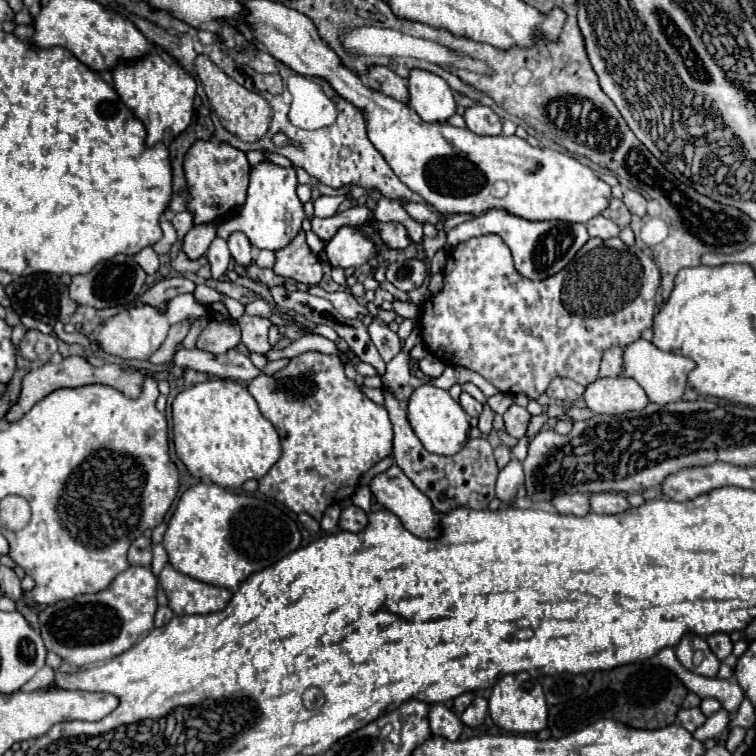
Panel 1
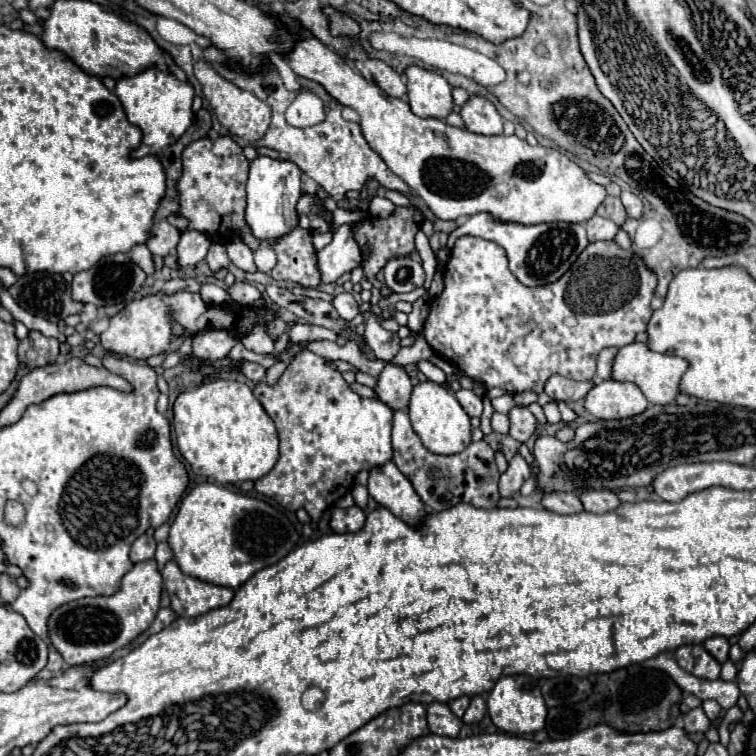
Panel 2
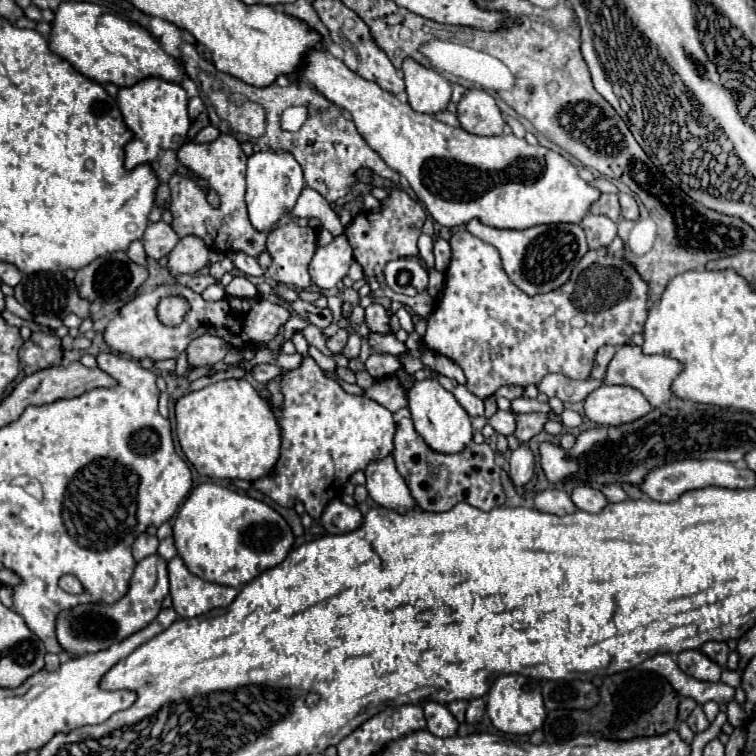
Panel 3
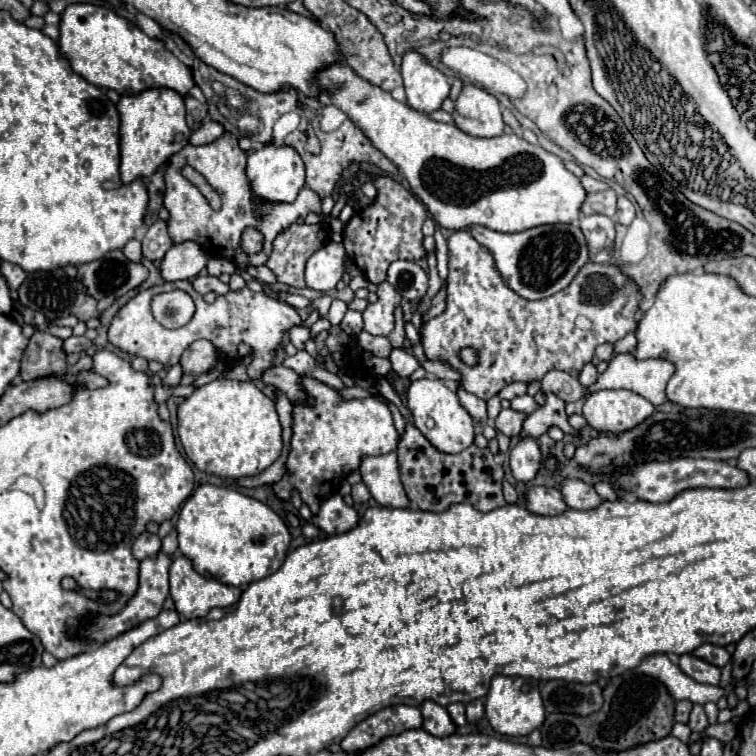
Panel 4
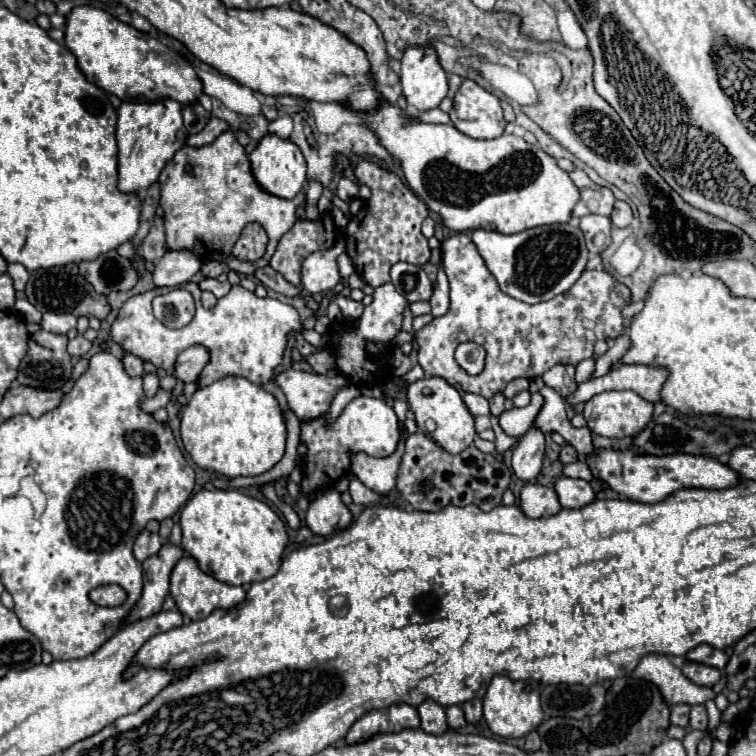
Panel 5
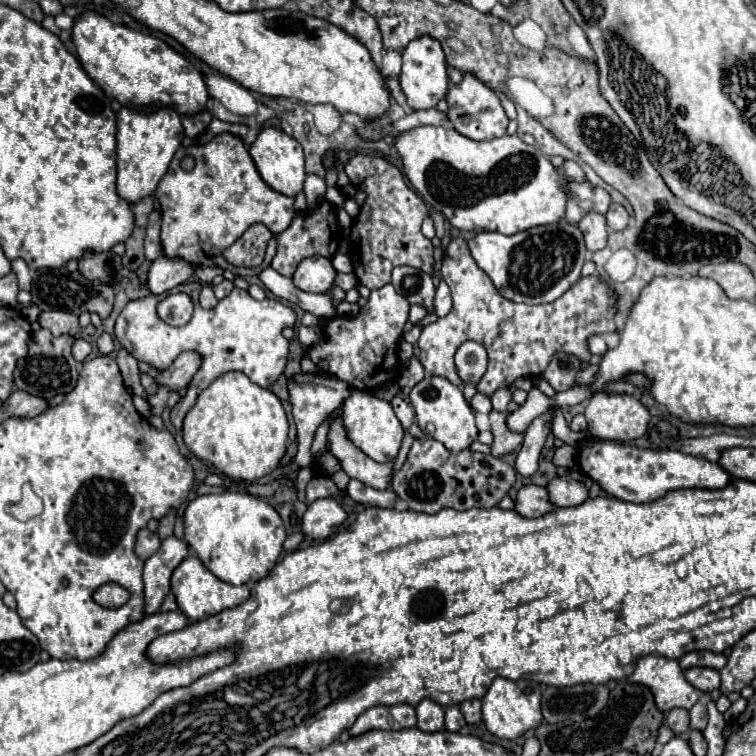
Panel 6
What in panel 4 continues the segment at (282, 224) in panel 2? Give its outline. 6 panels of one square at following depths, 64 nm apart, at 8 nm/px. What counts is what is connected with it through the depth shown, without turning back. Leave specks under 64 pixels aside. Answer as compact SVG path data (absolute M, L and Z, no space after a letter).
M268 144L262 150L256 150L248 156L246 176L248 176L254 200L258 200L258 202L294 202L298 192L304 186L304 164L294 148Z

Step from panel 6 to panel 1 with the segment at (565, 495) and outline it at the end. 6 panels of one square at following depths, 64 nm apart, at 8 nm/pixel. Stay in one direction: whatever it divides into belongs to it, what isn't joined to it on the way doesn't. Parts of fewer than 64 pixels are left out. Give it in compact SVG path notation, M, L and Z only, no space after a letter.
M616 492L592 494L590 504L592 504L592 512L596 512L596 514L620 514L620 512L630 508L626 496L616 494Z

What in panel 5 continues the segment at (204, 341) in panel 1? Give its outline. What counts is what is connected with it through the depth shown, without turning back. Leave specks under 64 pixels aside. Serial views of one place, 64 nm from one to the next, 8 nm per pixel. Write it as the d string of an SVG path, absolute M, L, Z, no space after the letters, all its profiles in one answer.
M196 344L192 348L186 348L180 356L178 356L178 362L176 362L176 368L174 368L174 374L178 380L182 382L194 382L198 380L200 372L204 370L204 366L208 364L210 356L208 356L208 348Z

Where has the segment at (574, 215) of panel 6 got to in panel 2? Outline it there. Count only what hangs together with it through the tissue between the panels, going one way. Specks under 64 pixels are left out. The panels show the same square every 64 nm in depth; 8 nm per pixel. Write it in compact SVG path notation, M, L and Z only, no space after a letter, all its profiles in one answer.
M608 196L608 198L602 202L602 206L598 208L596 214L614 220L618 226L622 226L622 224L626 222L626 218L628 218L628 216L626 216L626 210L624 210L624 206L622 206L622 202L620 202L620 198L614 198L614 196Z

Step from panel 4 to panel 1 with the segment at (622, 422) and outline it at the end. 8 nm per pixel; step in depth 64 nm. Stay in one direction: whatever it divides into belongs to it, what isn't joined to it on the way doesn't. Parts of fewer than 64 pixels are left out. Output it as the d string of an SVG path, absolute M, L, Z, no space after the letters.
M626 376L598 378L586 392L586 406L596 414L622 414L628 410L642 410L648 404L648 396L642 386Z

